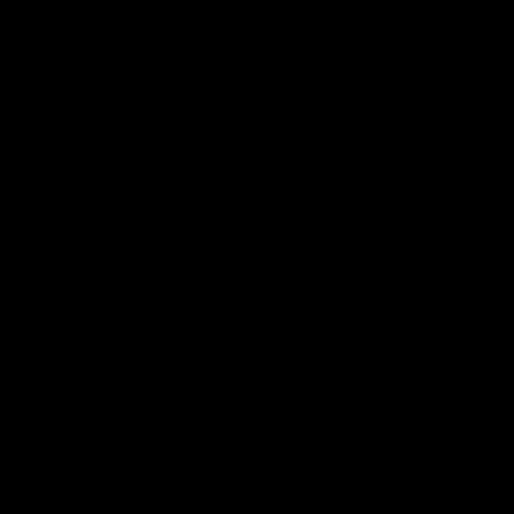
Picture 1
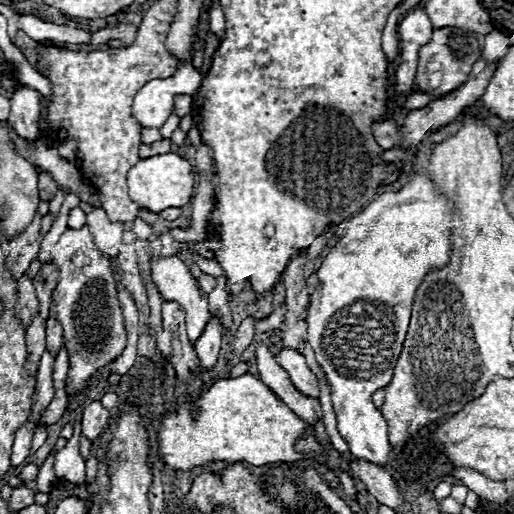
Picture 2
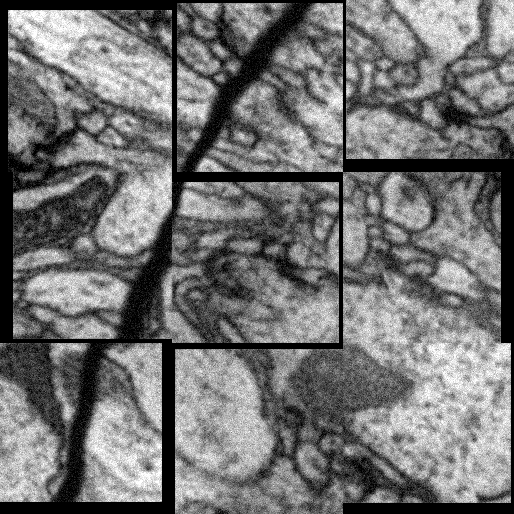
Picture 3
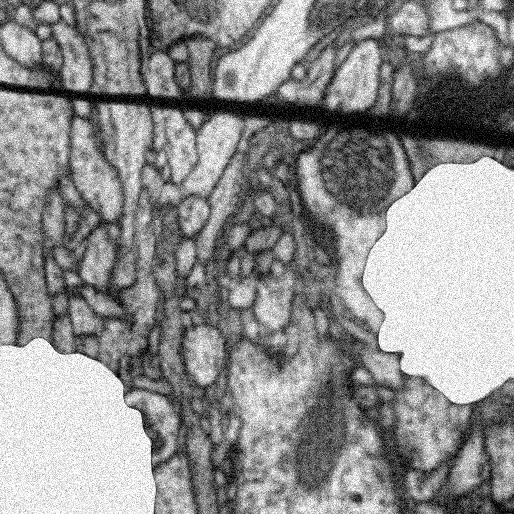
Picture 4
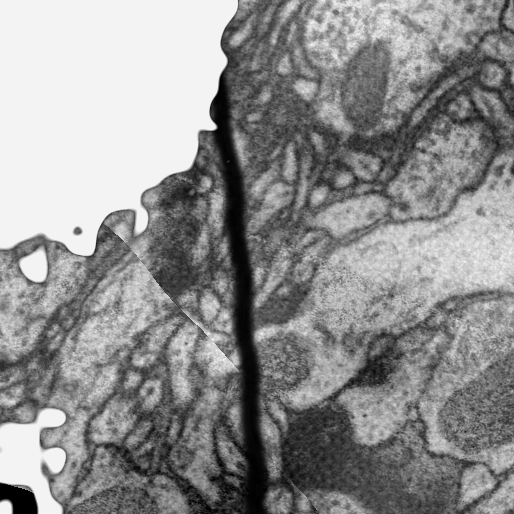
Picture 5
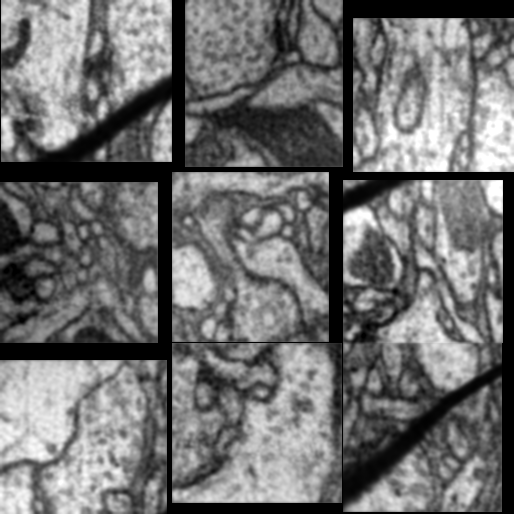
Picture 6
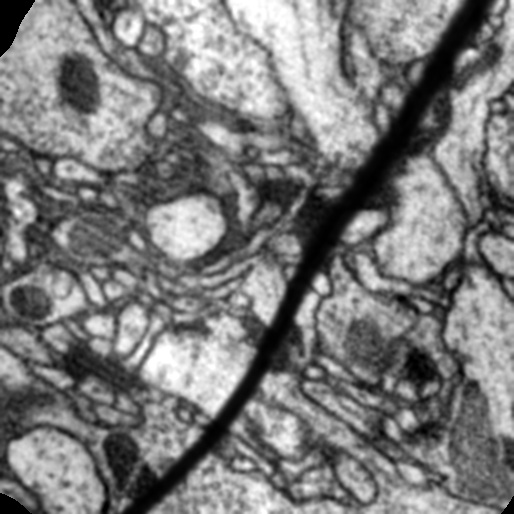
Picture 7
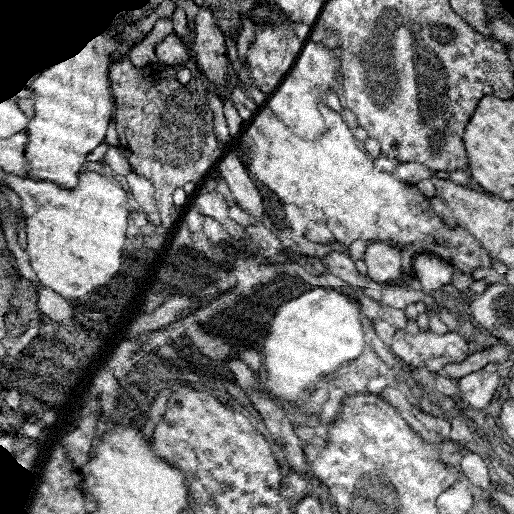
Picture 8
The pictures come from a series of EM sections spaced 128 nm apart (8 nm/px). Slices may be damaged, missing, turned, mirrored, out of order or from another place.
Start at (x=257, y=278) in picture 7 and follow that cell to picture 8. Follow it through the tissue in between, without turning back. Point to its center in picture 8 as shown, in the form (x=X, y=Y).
(x=232, y=169)

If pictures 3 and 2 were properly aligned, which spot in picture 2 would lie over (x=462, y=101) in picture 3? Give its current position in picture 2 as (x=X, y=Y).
(x=48, y=114)

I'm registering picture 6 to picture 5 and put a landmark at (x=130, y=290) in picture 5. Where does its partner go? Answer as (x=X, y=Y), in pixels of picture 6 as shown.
(x=59, y=5)

